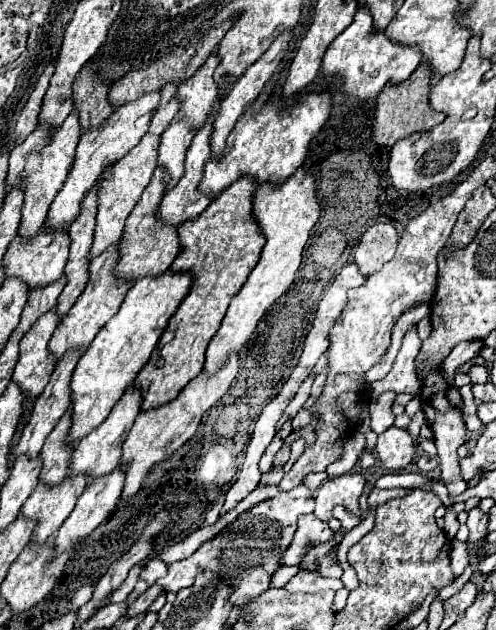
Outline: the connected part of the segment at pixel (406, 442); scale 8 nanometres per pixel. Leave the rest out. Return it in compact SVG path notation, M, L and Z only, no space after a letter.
M390 427L378 435L376 455L384 469L402 469L414 459L414 441L406 429Z

